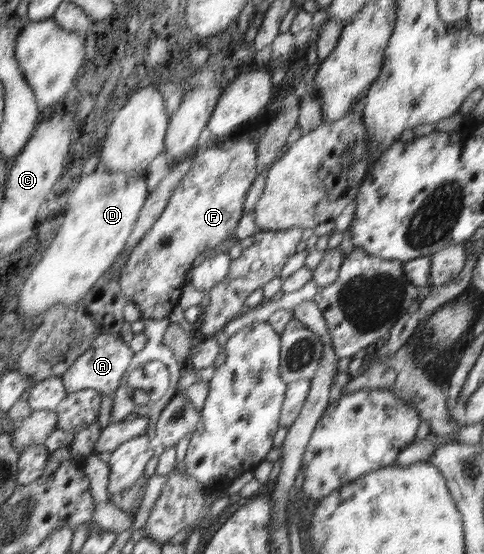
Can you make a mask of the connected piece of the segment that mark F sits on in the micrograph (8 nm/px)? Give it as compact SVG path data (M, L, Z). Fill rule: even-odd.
M246 136L241 141L227 143L227 147L225 145L211 147L197 155L197 163L191 166L187 175L175 188L161 217L155 221L155 224L120 265L123 267L119 278L121 293L124 293L129 301L135 303L140 317L145 319L167 318L178 304L182 288L188 282L188 276L194 264L206 255L207 250L214 249L219 243L229 239L231 233L234 233L243 214L245 195L258 175L257 158L255 141L249 141Z

